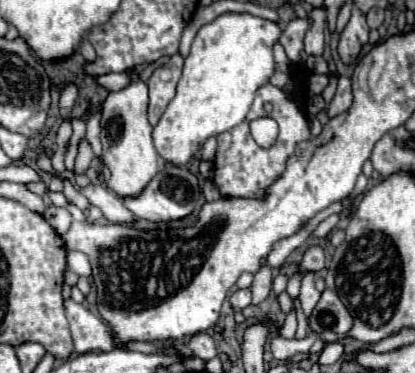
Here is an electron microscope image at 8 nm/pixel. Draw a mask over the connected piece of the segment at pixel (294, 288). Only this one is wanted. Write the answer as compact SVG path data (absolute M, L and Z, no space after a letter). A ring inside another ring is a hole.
M298 269L292 277L290 277L290 281L288 281L288 293L290 293L290 297L294 299L294 297L298 297L298 293L300 293L300 283L302 283L302 277L304 277L304 271L302 269Z

